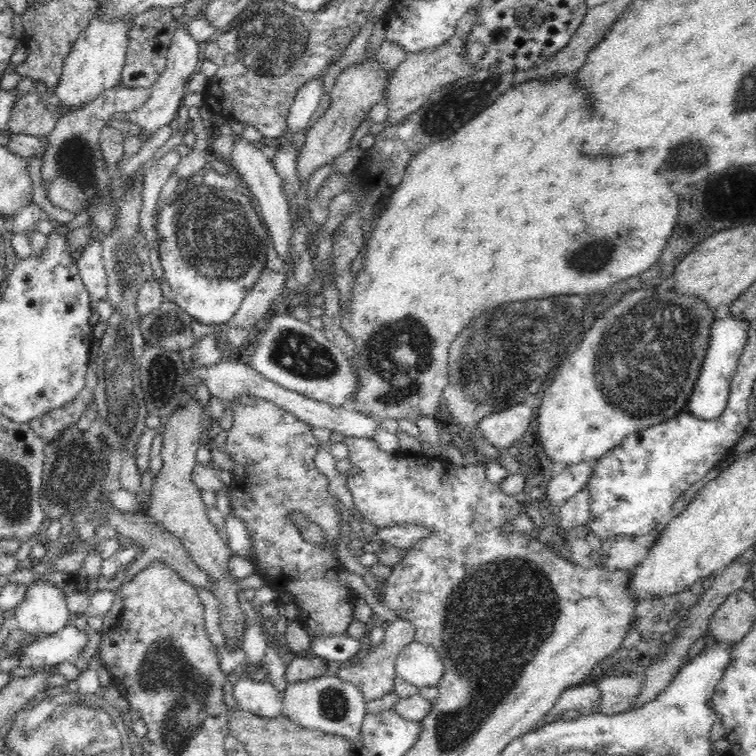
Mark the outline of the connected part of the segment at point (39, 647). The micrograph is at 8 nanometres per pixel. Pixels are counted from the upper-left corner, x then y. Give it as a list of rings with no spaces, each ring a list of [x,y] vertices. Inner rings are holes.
[[[70,622],[54,634],[38,637],[21,650],[22,658],[19,658],[19,666],[37,670],[54,667],[64,660],[79,659],[83,648],[88,644],[88,636],[94,634],[91,628],[87,631],[87,635],[84,635]]]

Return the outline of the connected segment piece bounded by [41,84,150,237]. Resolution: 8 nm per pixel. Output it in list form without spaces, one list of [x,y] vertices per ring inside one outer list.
[[[121,84],[104,90],[92,102],[83,105],[81,109],[61,116],[55,127],[45,136],[44,154],[41,174],[48,200],[72,214],[80,214],[87,210],[94,232],[100,237],[108,236],[116,228],[118,199],[110,195],[114,176],[108,172],[108,163],[100,148],[101,130],[108,120],[113,119],[117,112],[132,112],[145,104],[150,90],[123,87]]]

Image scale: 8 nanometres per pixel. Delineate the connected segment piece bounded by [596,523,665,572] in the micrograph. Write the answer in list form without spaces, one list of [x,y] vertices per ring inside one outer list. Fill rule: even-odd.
[[[664,523],[646,534],[646,536],[620,536],[616,538],[612,548],[608,550],[608,556],[598,560],[596,564],[602,564],[610,572],[612,570],[632,570],[648,556],[648,550],[652,548],[657,534],[665,527]]]

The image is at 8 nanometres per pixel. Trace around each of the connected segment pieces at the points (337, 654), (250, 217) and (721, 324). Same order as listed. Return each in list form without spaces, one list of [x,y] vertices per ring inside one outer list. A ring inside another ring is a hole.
[[[347,634],[318,635],[311,640],[309,648],[315,656],[320,656],[325,660],[346,662],[353,656],[358,656],[360,641]]]
[[[189,184],[180,192],[176,201],[169,205],[163,204],[158,213],[158,250],[166,283],[175,296],[174,303],[183,311],[183,315],[204,325],[228,323],[268,266],[273,251],[272,241],[266,239],[268,228],[266,224],[262,225],[263,219],[259,212],[252,206],[250,198],[236,189]]]
[[[724,314],[724,318],[716,318],[710,330],[708,352],[702,361],[700,374],[694,383],[687,410],[703,420],[718,420],[724,414],[728,404],[729,386],[736,372],[739,360],[748,343],[750,322],[739,320],[731,314]]]

